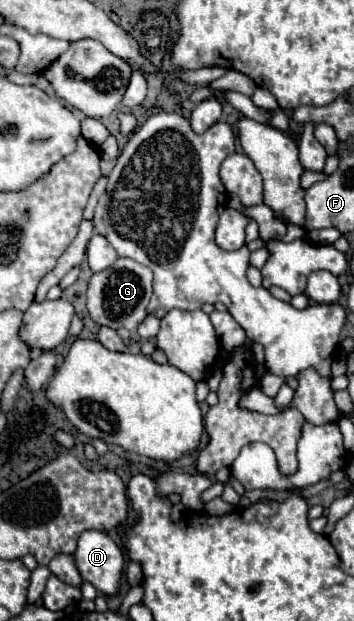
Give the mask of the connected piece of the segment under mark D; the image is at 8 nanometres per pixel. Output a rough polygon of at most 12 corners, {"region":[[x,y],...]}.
{"region":[[83,531],[73,557],[83,581],[117,593],[123,553],[107,533]]}

